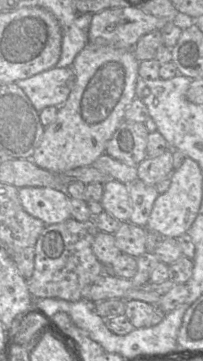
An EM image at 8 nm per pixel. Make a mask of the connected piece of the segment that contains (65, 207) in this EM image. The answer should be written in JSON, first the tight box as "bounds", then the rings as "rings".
{"bounds":[18,187,71,225],"rings":[[[22,187],[18,195],[24,210],[46,225],[71,218],[71,197],[64,188]]]}

